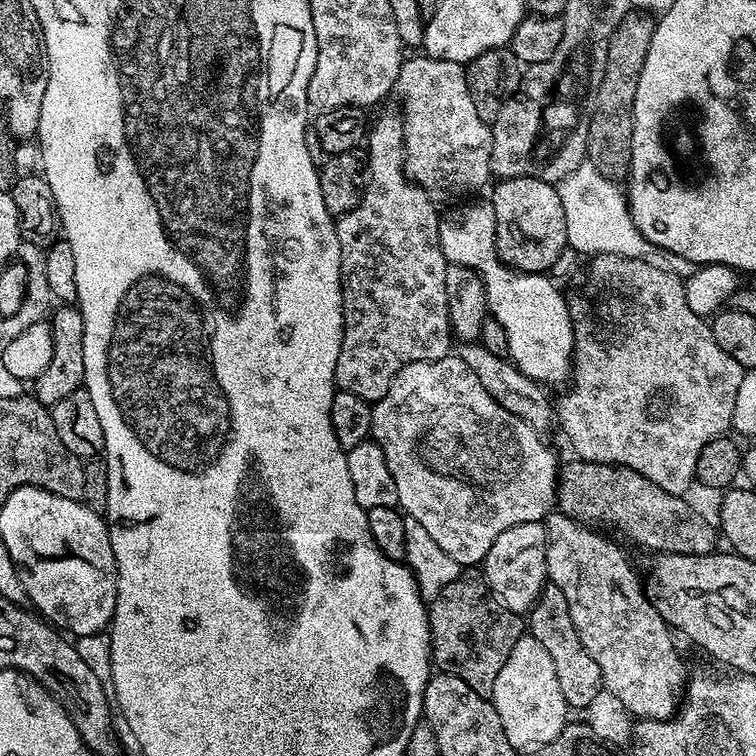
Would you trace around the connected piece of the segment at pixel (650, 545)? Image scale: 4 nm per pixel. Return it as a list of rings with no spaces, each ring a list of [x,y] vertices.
[[[579,458],[572,462],[564,463],[557,473],[556,499],[559,511],[587,526],[602,525],[608,528],[616,528],[622,535],[634,543],[652,550],[654,554],[666,553],[690,554],[691,556],[708,556],[717,551],[716,536],[718,540],[718,528],[712,524],[690,504],[683,495],[670,494],[654,485],[648,478],[643,478],[637,471],[626,467],[618,467],[613,464],[592,463],[589,460]]]

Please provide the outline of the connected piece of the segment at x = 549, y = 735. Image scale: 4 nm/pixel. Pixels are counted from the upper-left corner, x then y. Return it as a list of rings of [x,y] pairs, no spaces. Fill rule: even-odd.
[[[530,634],[522,635],[514,642],[510,658],[506,658],[502,670],[498,670],[498,678],[494,678],[490,699],[498,710],[498,718],[502,718],[502,730],[506,730],[510,746],[517,750],[541,748],[546,742],[554,742],[554,738],[562,734],[564,725],[569,723],[570,709],[566,698],[562,698],[554,662],[538,638]]]

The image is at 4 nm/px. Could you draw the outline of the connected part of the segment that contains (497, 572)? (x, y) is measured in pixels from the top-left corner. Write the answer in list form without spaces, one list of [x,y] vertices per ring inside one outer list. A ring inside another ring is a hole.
[[[522,522],[518,526],[510,526],[510,530],[502,530],[498,538],[494,538],[494,546],[486,554],[482,565],[482,579],[488,585],[493,596],[512,612],[527,614],[542,594],[545,584],[549,583],[546,566],[546,530],[541,522]]]

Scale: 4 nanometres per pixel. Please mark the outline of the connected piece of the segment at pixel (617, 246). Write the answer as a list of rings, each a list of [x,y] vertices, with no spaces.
[[[586,160],[573,173],[560,180],[557,192],[566,214],[567,240],[572,250],[597,255],[608,252],[615,256],[636,259],[641,257],[640,244],[643,245],[644,239],[633,224],[627,195],[617,181],[600,174],[597,168]]]

